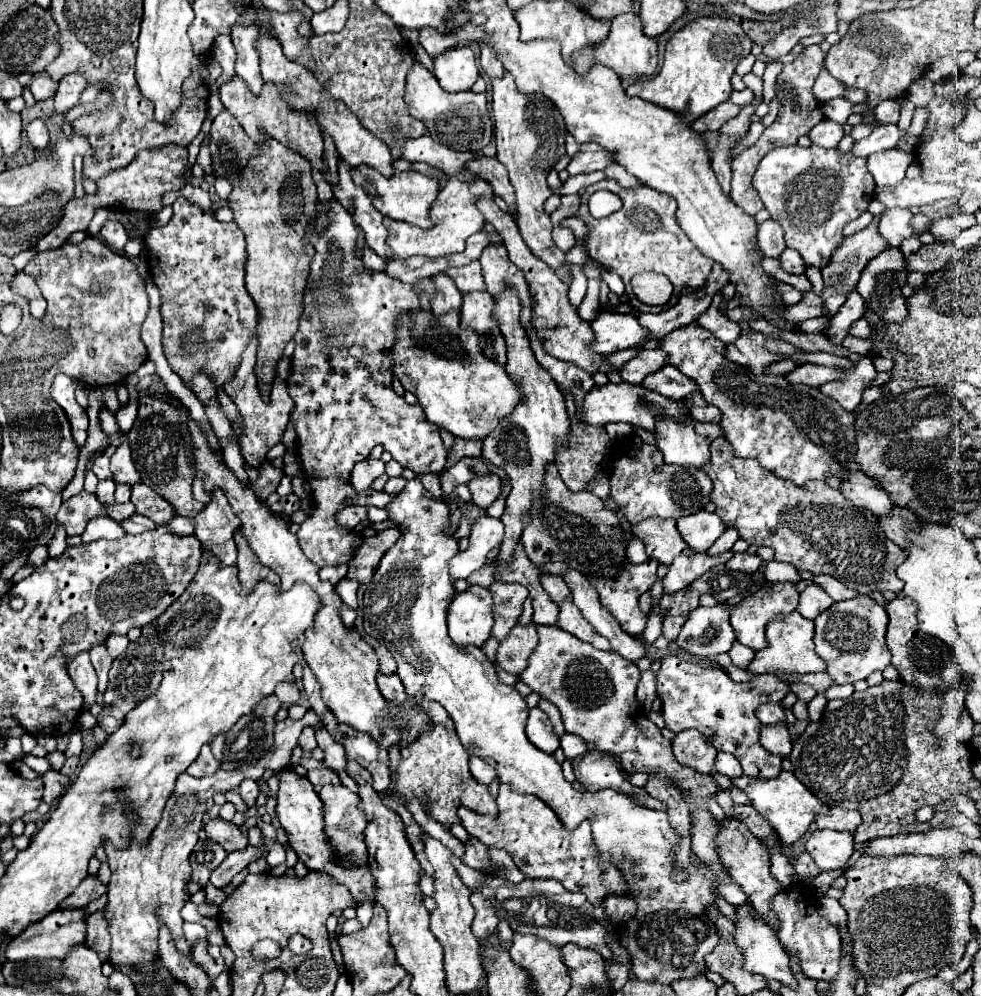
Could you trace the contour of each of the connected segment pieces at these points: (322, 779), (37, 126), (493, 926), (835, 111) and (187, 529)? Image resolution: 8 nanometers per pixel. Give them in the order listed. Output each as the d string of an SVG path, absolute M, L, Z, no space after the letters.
M323 768L323 770L309 770L307 780L309 780L313 786L325 786L325 784L337 786L337 784L341 784L339 776L337 776L331 768Z
M33 120L31 124L27 124L25 132L27 132L27 138L33 144L33 148L39 150L39 154L49 150L49 146L51 146L51 134L49 134L49 130L47 130L43 120Z
M481 892L471 894L471 904L475 908L475 920L473 920L473 934L479 938L485 938L485 934L497 934L497 924L499 918L495 914L495 908L491 900L483 898Z
M835 98L835 100L829 100L829 102L825 102L821 106L825 118L835 120L839 124L845 124L847 122L847 116L851 114L851 108L853 108L853 104L847 98Z
M175 516L171 522L167 522L169 530L177 532L179 536L183 534L193 534L193 520L191 518L181 518L181 516Z

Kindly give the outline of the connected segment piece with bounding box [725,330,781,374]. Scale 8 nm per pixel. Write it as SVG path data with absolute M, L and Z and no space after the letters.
M745 332L739 334L739 338L733 344L725 346L725 358L733 360L735 364L745 366L747 370L751 370L753 374L763 374L763 370L781 360L781 356L769 352L765 346L765 336L761 332Z

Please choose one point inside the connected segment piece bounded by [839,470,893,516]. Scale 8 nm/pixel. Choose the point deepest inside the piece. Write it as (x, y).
(864, 492)

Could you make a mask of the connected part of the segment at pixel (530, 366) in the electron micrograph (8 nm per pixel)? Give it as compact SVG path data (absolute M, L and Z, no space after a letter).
M505 290L501 298L493 298L493 318L497 320L505 342L507 342L507 366L505 372L517 382L517 388L521 390L521 398L517 404L517 410L509 414L509 418L501 418L499 426L489 434L489 438L483 440L483 456L489 458L495 466L507 472L511 482L511 492L507 496L507 506L501 516L501 522L505 524L505 540L501 544L499 562L511 562L513 550L521 538L521 532L525 524L529 522L527 512L531 506L531 490L543 488L545 468L549 462L555 460L555 440L557 436L569 434L569 418L565 408L565 396L559 390L559 386L549 378L547 370L541 370L537 366L537 360L533 358L533 350L529 346L529 336L525 334L525 328L519 322L519 298L513 294L513 290Z

